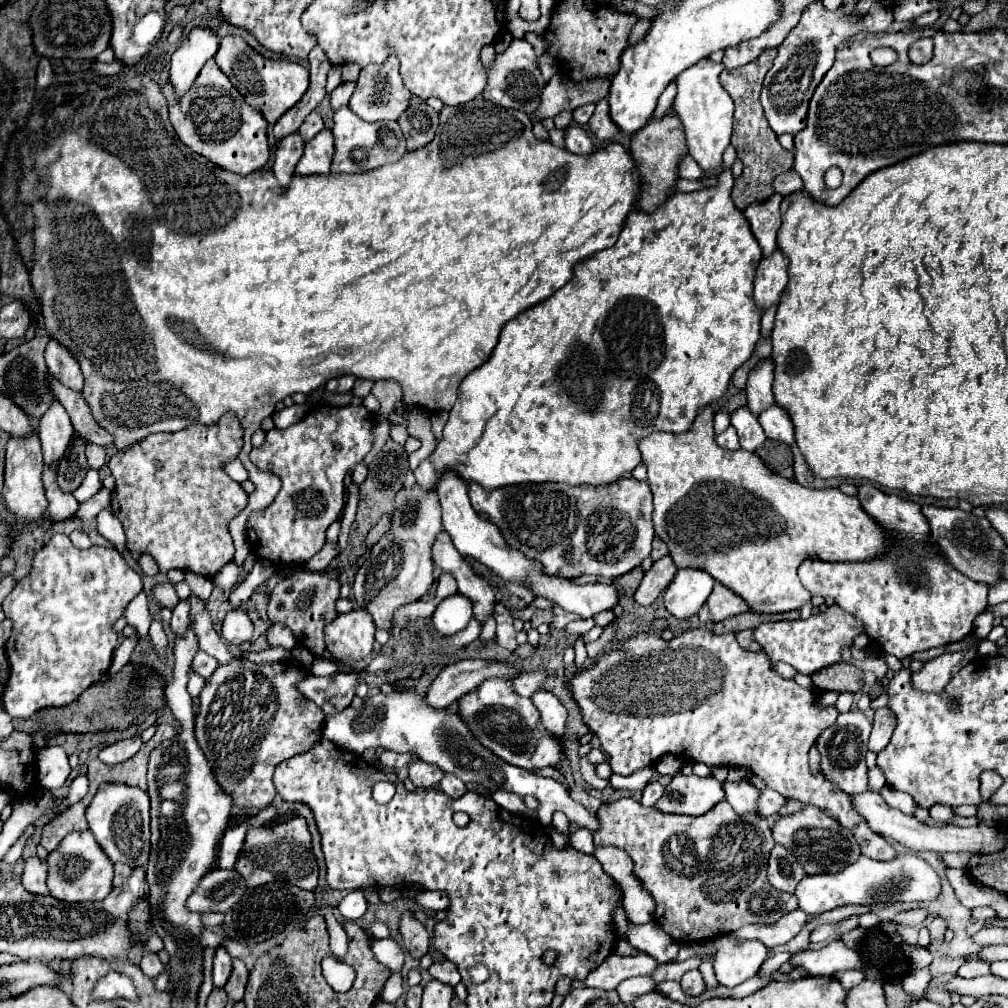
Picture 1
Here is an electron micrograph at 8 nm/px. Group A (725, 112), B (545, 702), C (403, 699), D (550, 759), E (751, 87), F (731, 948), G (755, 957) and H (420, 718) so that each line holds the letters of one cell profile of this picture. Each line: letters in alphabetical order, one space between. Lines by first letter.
A
B
C H
D
E
F G

